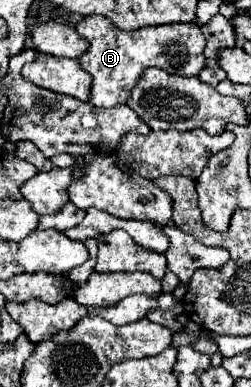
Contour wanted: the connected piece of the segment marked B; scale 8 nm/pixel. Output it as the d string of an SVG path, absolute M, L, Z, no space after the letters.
M84 16L74 28L86 42L88 50L78 58L80 66L92 76L90 104L112 108L128 100L128 90L134 88L140 74L150 68L162 68L176 76L198 76L206 66L204 34L198 24L160 24L122 32L104 16Z

